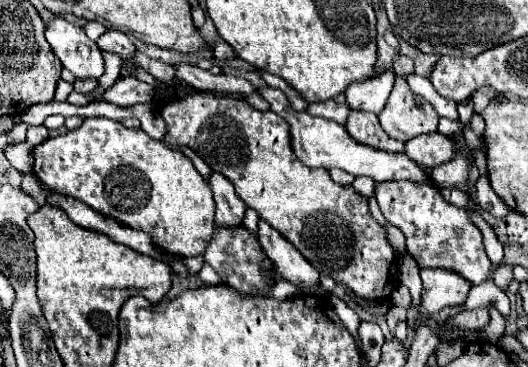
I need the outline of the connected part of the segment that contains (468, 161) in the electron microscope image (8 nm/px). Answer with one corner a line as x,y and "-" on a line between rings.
450,136
450,140
456,144
456,156
450,164
440,164
432,168
432,180
440,188
458,188
470,196
470,170
474,168
474,152
466,142
460,142
460,138

